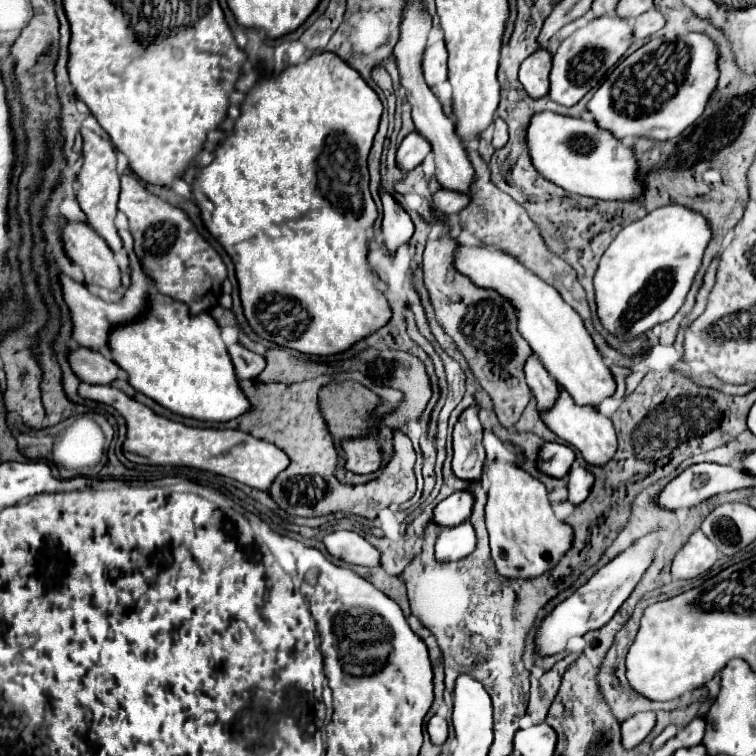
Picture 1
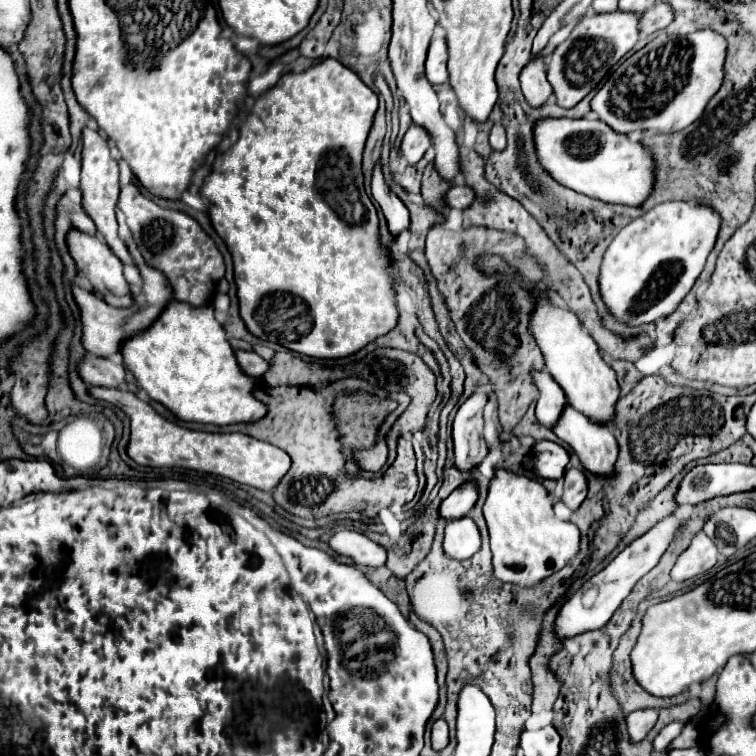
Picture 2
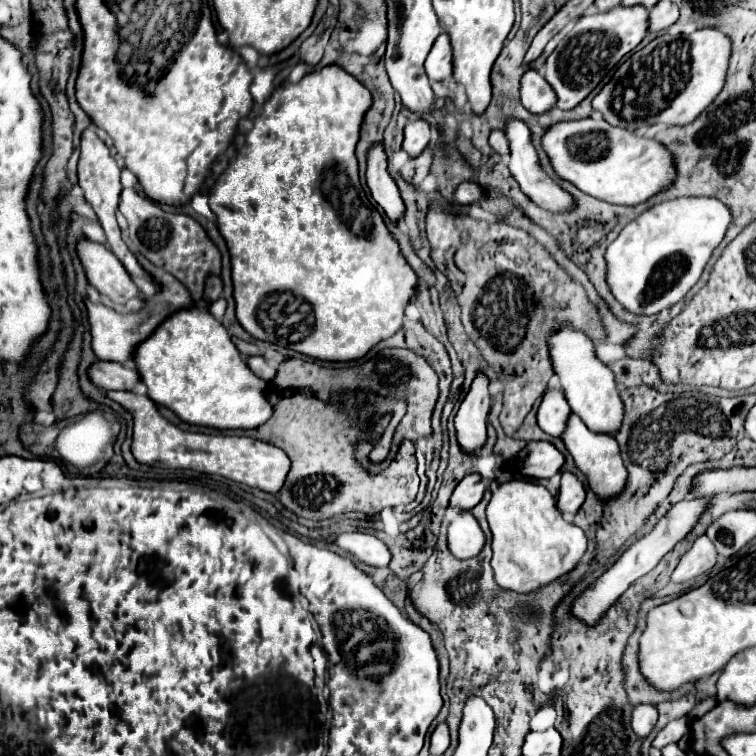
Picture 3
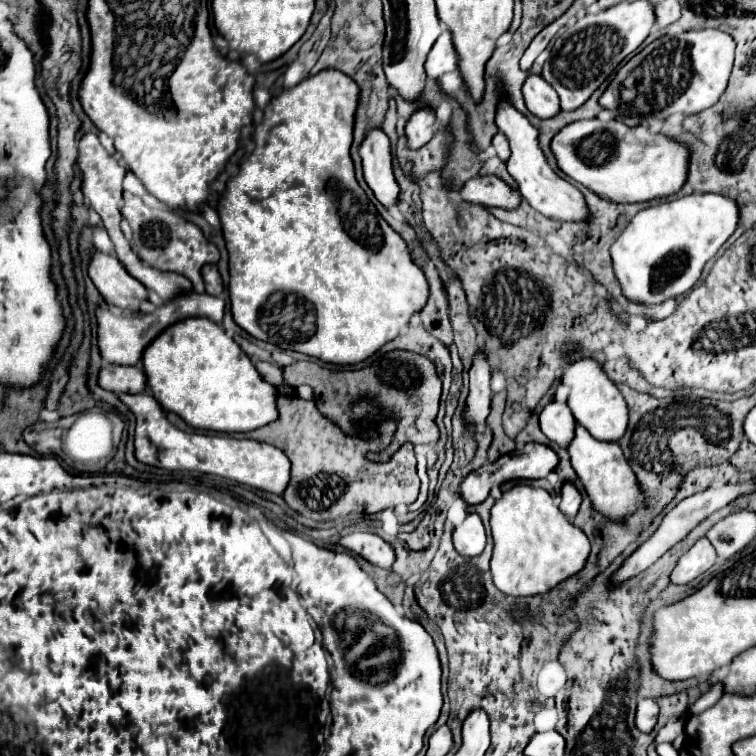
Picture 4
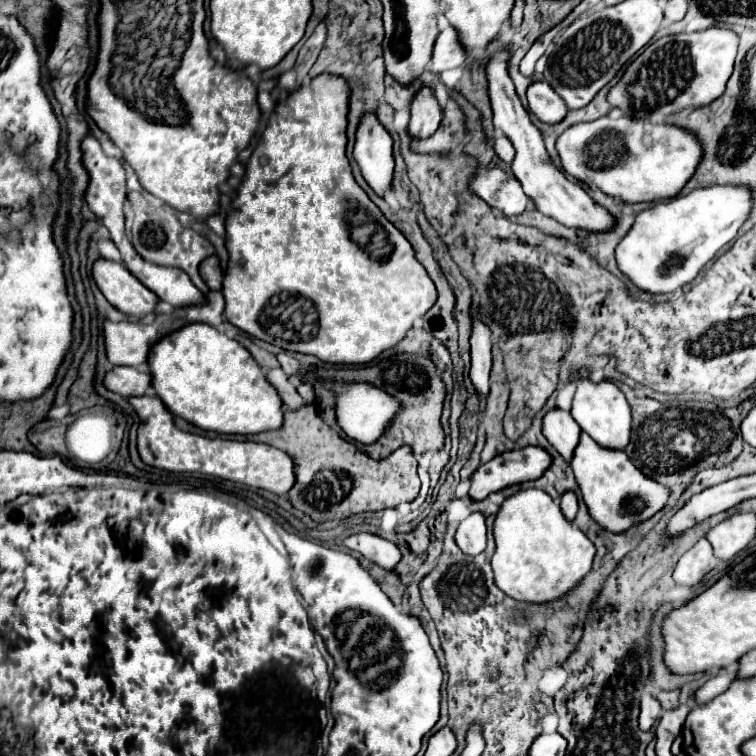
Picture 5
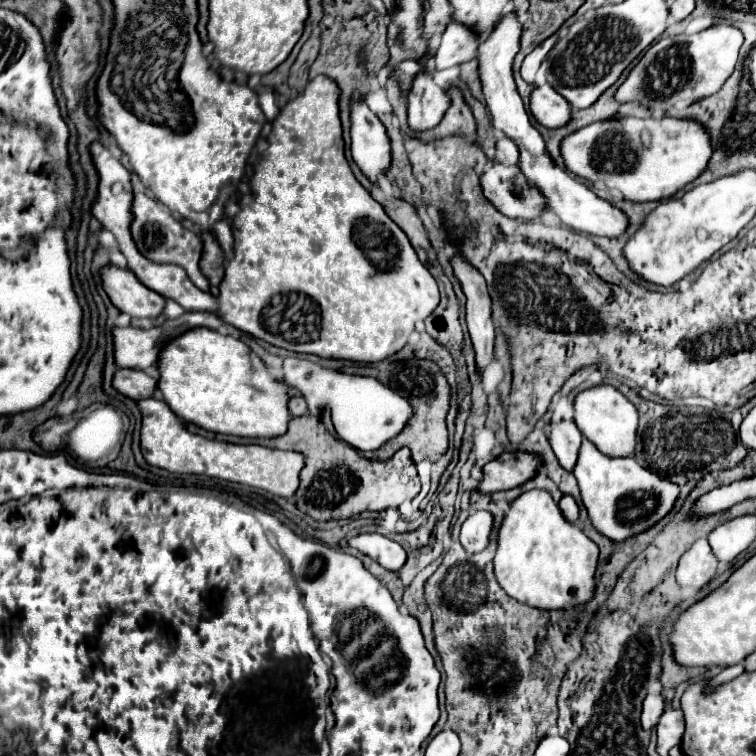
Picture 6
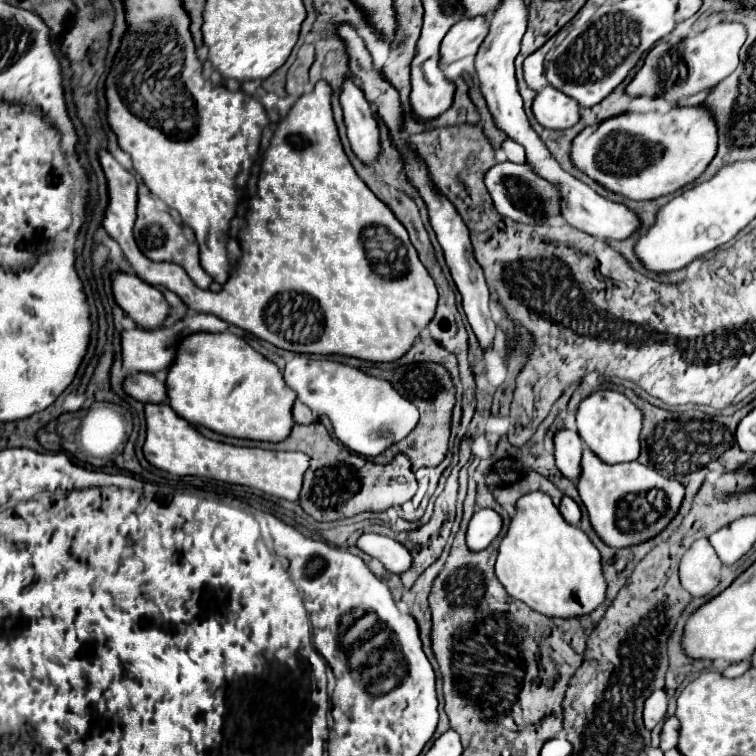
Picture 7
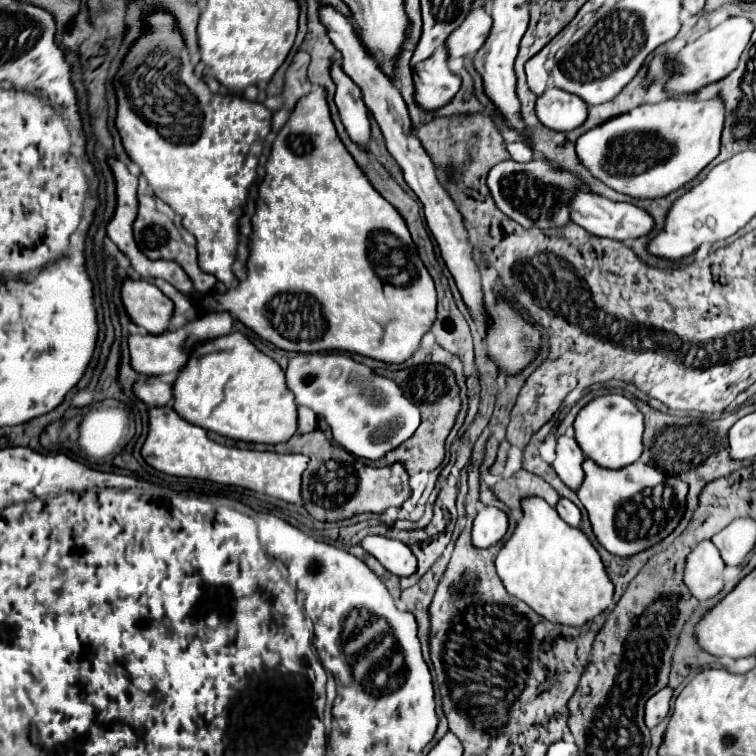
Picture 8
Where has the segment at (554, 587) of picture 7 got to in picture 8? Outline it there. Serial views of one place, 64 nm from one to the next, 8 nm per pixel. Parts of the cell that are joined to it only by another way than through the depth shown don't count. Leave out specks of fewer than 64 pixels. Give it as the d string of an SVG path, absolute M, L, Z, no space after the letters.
M542 498L522 500L522 510L524 514L516 524L514 534L506 540L506 544L502 546L496 558L496 572L504 582L506 590L512 596L526 602L532 610L536 610L546 620L564 626L584 626L590 620L594 620L598 614L608 610L614 598L614 584L604 570L600 554L584 536L584 532L560 520L556 510L550 504L546 504Z

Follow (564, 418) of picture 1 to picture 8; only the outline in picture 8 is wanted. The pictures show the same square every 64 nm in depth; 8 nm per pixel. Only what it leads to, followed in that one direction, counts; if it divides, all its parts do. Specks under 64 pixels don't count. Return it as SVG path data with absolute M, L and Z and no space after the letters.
M584 460L582 468L586 478L576 494L588 512L598 542L608 552L616 556L634 556L636 552L644 552L662 542L680 524L688 492L688 484L680 478L662 474L640 460L618 470L606 470L592 460Z

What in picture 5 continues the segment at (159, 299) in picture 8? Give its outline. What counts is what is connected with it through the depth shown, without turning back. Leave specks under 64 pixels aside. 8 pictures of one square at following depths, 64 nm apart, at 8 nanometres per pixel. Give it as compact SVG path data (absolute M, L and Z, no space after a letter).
M100 258L92 268L94 280L106 300L126 316L144 318L156 312L158 296L132 276L120 262Z

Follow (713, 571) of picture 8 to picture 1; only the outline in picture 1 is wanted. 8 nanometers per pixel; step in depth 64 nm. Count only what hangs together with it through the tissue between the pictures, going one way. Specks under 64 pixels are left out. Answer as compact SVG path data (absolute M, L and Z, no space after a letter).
M696 530L686 546L676 554L672 562L672 578L676 580L690 580L704 572L708 572L718 558L716 546L708 540L708 536L702 534L702 530Z

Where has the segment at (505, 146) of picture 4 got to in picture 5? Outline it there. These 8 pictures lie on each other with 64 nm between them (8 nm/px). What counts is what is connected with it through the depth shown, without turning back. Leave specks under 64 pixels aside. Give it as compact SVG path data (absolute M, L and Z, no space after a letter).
M502 136L502 138L498 138L498 140L494 142L494 150L496 150L498 158L500 158L506 166L512 164L512 156L514 156L516 152L514 152L514 148L512 148L512 142L510 142L506 136Z

